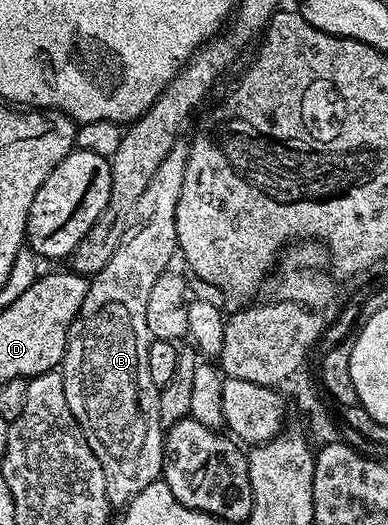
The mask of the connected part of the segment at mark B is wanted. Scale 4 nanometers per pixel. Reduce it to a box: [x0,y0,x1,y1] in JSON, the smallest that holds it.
[59,142,189,509]

